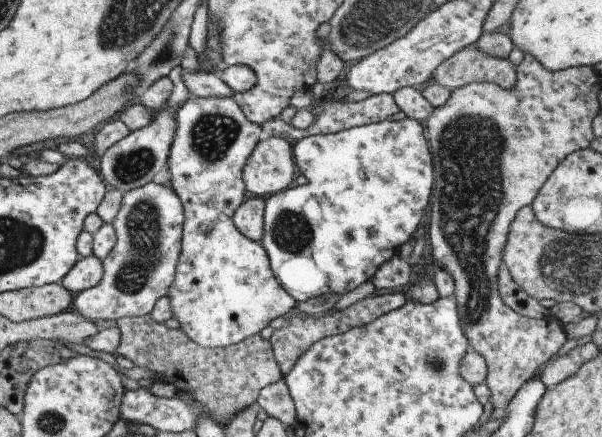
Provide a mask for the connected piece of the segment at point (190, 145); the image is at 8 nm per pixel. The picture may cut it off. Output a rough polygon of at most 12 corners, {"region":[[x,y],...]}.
{"region":[[189,95],[165,164],[183,208],[166,296],[201,347],[293,298],[231,219],[260,126]]}

